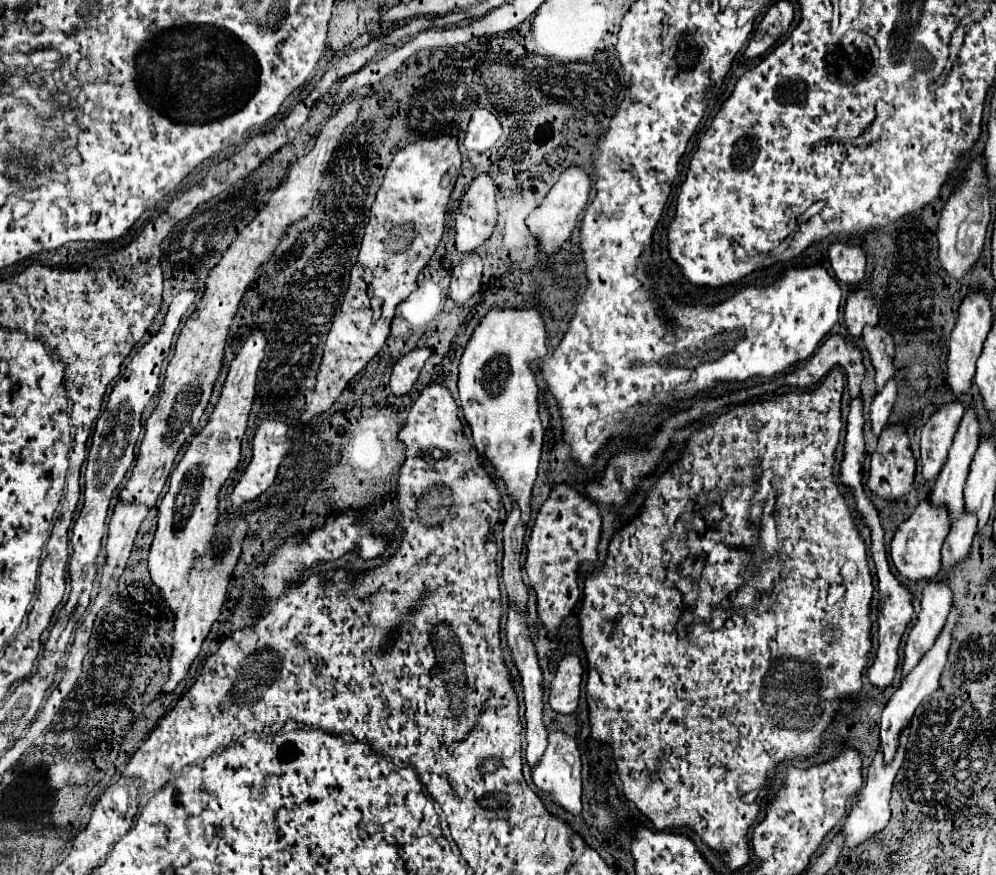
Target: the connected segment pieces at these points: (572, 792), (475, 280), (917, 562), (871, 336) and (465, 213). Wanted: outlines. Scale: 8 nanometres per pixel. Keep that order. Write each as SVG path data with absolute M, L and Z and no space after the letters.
M549 731L549 745L541 755L541 759L535 763L531 777L533 777L533 783L541 791L547 791L557 805L565 807L575 815L581 813L581 755L573 737L569 737L563 731L561 733Z
M477 253L465 255L451 273L451 287L449 287L449 297L457 303L463 305L467 303L479 289L481 285L481 271L483 271L483 261Z
M929 497L919 501L915 511L905 519L899 529L893 535L891 541L891 557L899 573L907 581L929 581L933 579L941 569L941 545L947 537L949 529L949 511L947 507L933 507Z
M865 325L863 341L865 341L865 347L871 355L875 371L877 371L877 375L875 375L877 389L883 389L887 379L893 377L893 373L895 373L895 365L893 365L895 343L893 343L893 337L881 325Z
M481 173L471 181L457 209L457 251L477 251L493 233L495 221L495 185L487 173Z

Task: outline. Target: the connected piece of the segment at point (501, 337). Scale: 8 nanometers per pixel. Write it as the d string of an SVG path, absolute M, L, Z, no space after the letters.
M491 307L475 327L459 363L459 399L473 431L475 449L497 467L511 499L519 503L525 523L530 520L530 499L543 447L539 387L531 363L547 355L545 341L545 321L535 307Z

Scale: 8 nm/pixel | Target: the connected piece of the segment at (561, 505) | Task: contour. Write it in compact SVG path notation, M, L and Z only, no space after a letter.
M555 485L541 505L531 537L527 543L525 569L537 593L539 619L547 629L557 629L569 611L577 605L577 569L583 561L597 561L597 543L601 531L601 515L597 505L569 485Z

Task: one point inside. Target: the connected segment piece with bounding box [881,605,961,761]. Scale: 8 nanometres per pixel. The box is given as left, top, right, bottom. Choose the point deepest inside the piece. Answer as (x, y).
(924, 679)

